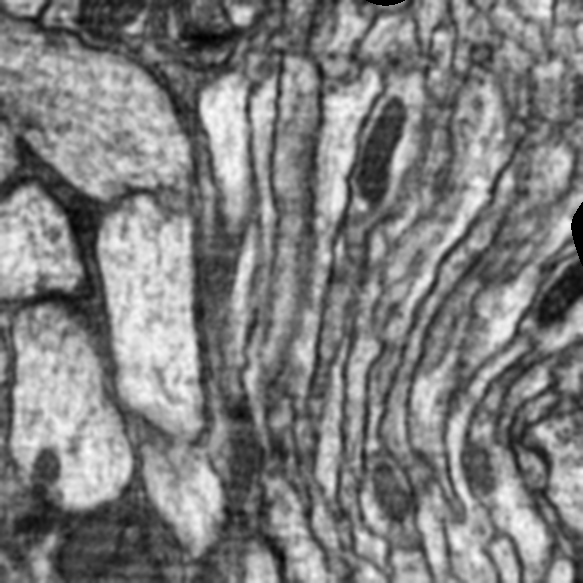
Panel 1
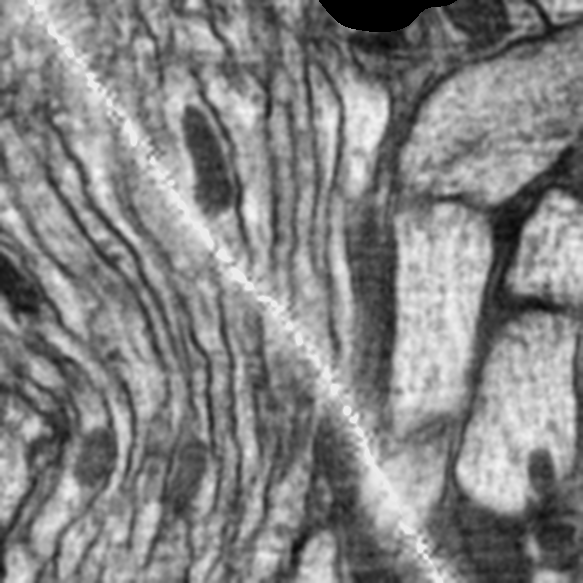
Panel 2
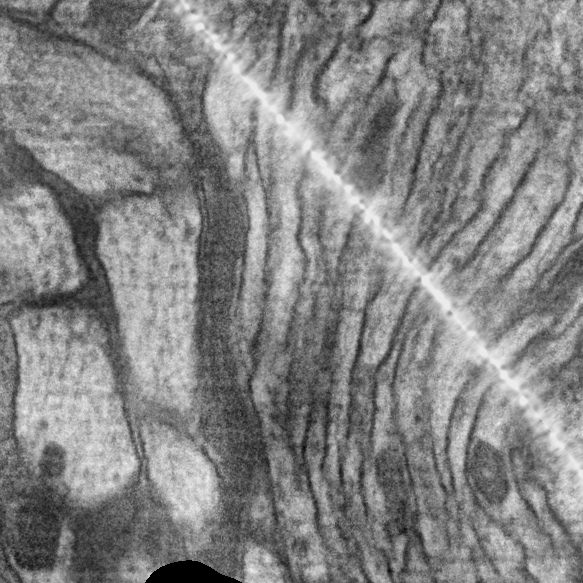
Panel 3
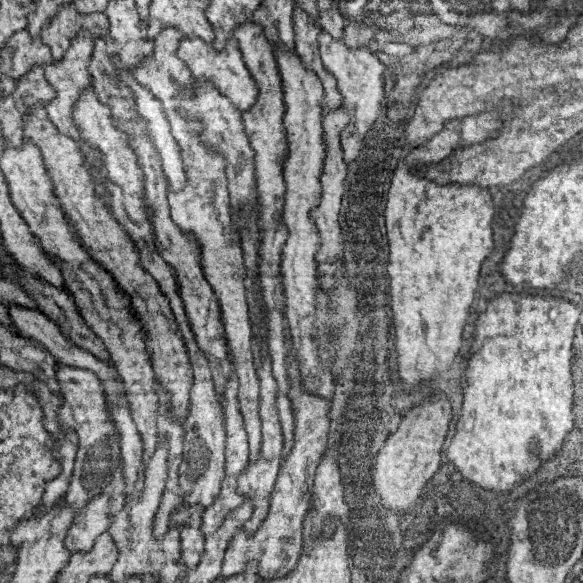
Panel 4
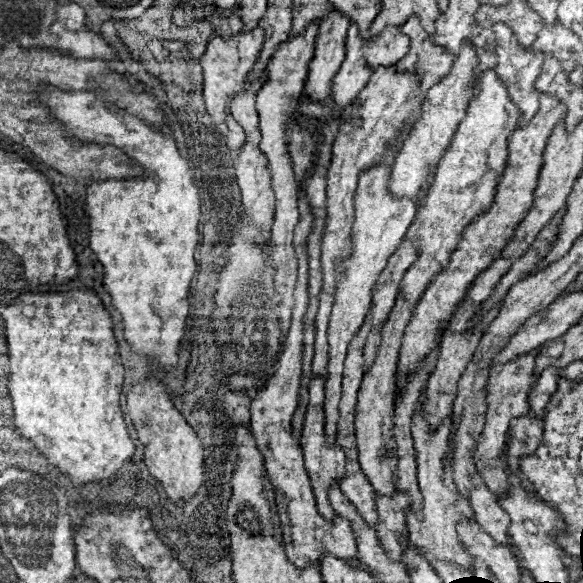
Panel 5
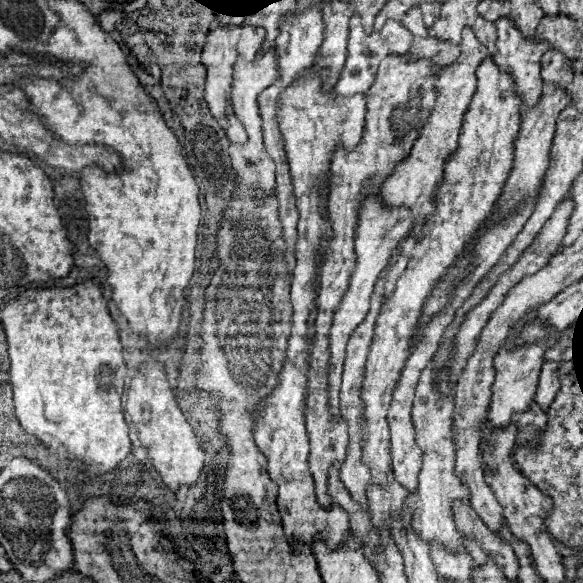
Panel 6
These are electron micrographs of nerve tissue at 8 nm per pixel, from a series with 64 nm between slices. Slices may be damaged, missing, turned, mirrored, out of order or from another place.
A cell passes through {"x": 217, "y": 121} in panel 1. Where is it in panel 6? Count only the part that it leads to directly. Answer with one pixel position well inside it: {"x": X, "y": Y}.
{"x": 223, "y": 46}

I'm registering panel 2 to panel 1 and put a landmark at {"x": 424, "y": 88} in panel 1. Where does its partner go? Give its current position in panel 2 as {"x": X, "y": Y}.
{"x": 163, "y": 97}

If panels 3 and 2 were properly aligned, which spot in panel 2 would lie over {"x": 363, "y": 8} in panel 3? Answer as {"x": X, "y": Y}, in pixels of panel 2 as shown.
{"x": 220, "y": 24}

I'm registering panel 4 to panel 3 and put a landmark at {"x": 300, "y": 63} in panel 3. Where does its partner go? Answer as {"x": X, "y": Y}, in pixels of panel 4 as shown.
{"x": 277, "y": 69}

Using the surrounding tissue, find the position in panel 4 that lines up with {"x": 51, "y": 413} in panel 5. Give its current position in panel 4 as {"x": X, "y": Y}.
{"x": 531, "y": 413}

